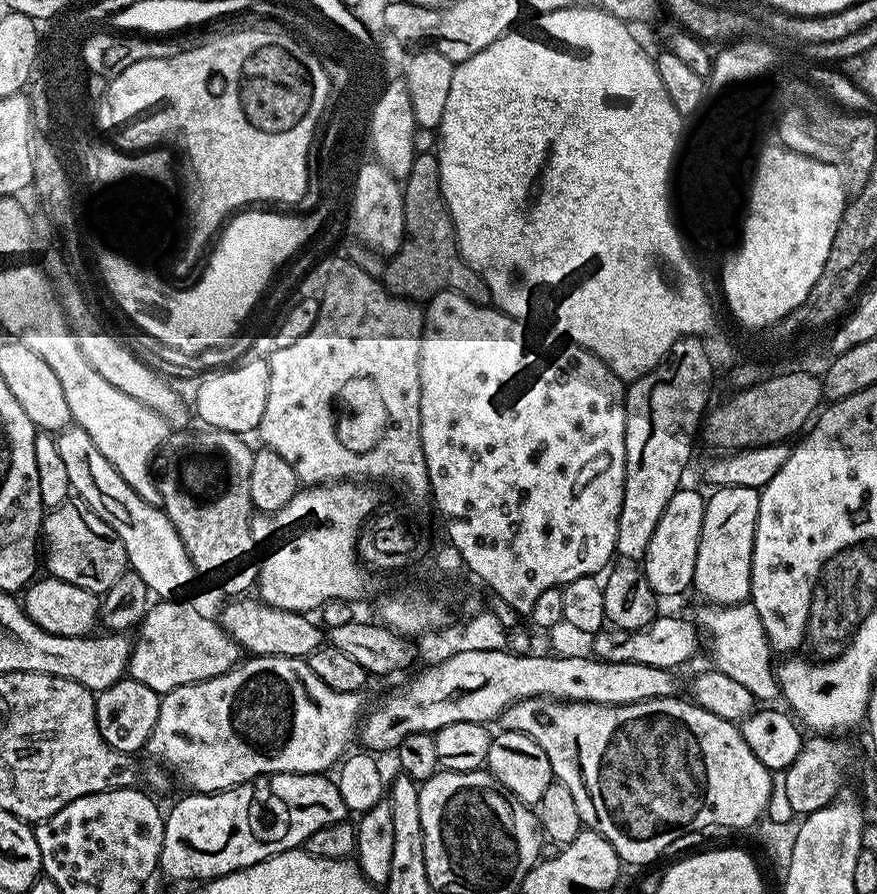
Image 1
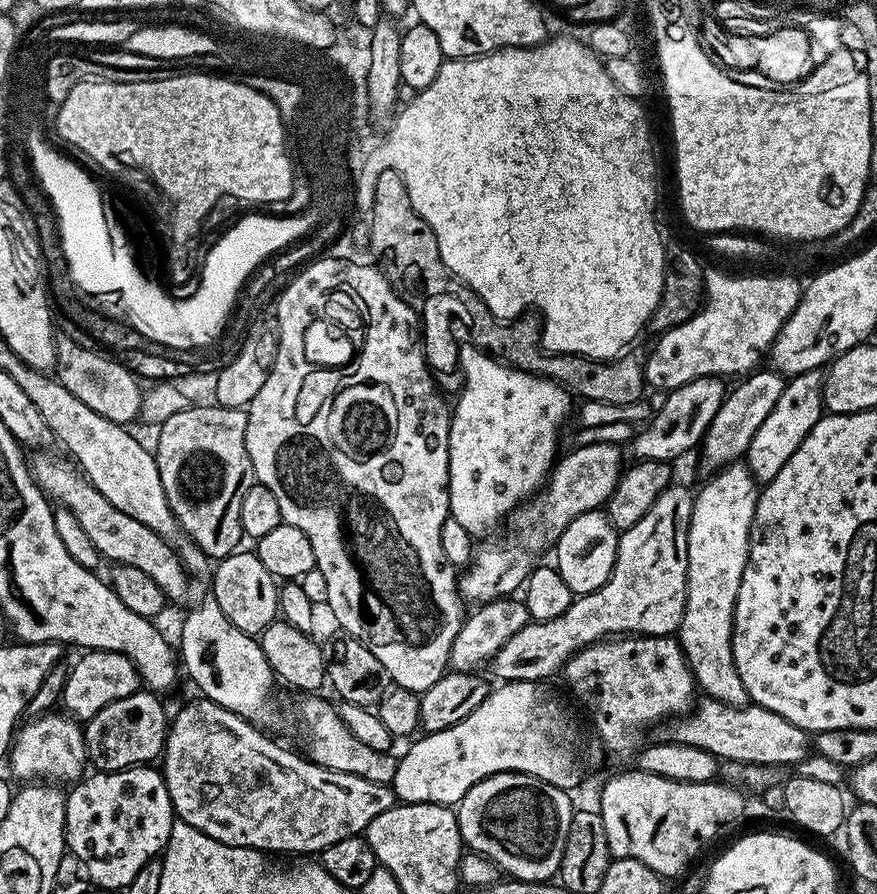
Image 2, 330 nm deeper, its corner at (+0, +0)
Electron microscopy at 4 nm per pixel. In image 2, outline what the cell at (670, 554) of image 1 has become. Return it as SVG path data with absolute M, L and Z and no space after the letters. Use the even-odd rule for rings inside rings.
M753 370L739 381L736 389L725 395L724 401L720 404L718 414L714 414L714 422L706 430L702 443L699 445L700 464L708 471L708 474L728 467L739 461L745 455L754 438L758 434L758 426L766 422L766 414L774 410L774 402L782 398L782 390L786 383L785 377L775 370L760 372Z

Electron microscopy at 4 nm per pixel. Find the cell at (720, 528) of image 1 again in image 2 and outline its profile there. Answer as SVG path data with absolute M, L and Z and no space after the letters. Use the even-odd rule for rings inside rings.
M819 371L803 372L791 377L785 383L782 398L778 398L778 402L774 402L774 410L770 410L770 414L766 414L766 422L762 422L762 426L758 426L758 434L754 434L746 453L746 467L751 472L753 480L770 481L776 477L778 470L782 470L782 466L786 466L786 462L790 462L790 454L794 454L794 450L798 450L798 446L802 446L806 434L810 434L812 427L820 420L823 390L824 376Z

